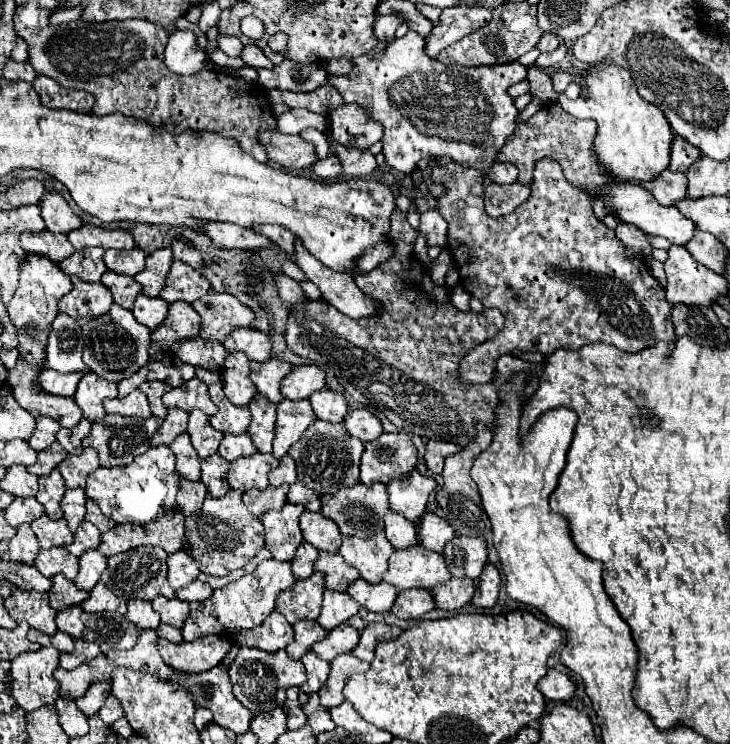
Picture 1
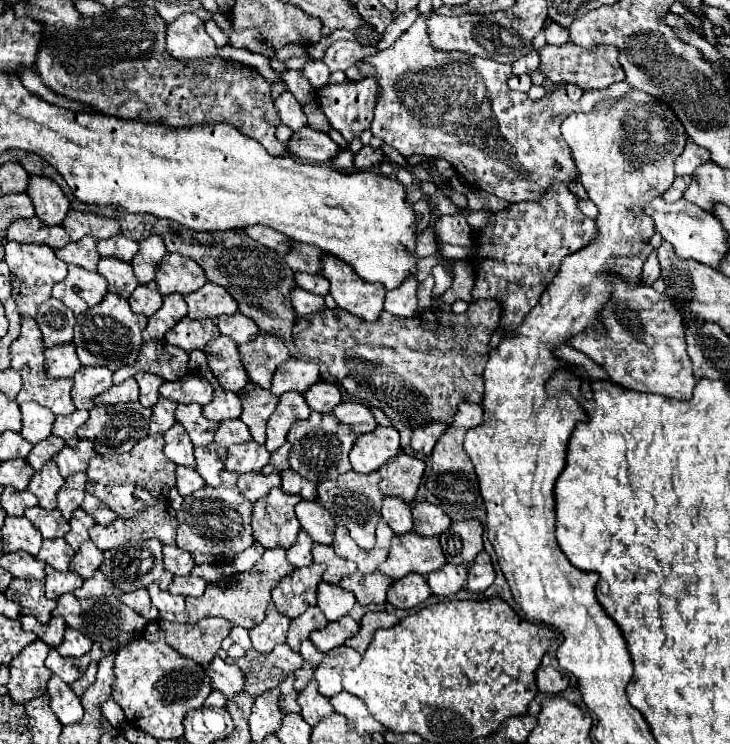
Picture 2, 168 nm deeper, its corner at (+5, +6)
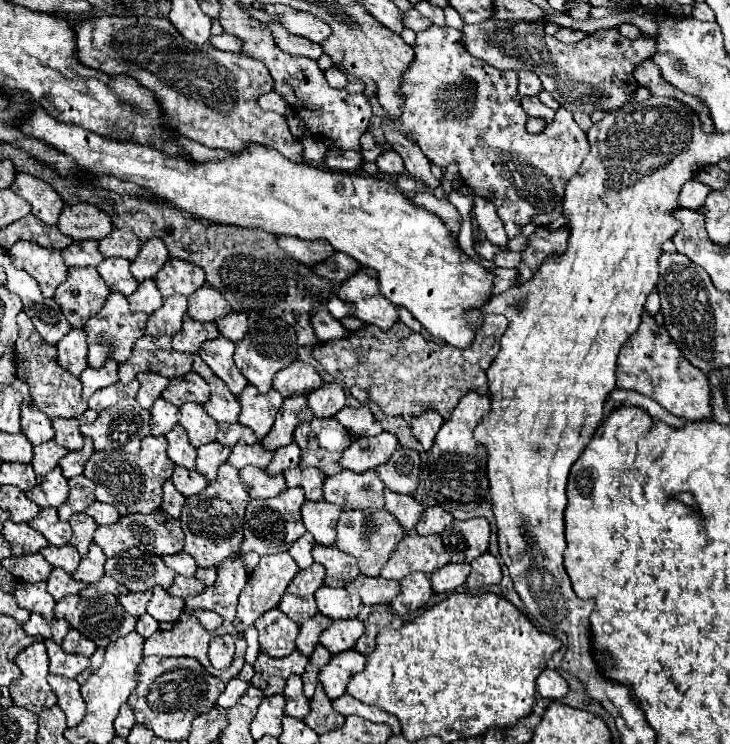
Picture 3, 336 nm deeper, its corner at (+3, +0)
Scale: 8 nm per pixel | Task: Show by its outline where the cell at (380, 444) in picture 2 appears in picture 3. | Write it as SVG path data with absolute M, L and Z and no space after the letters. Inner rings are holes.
M379 433L375 437L357 437L347 447L347 451L343 451L341 463L345 469L363 473L385 463L393 455L397 445L399 441L393 433Z

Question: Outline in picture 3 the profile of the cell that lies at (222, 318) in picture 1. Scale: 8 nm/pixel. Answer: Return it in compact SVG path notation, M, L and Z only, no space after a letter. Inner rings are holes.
M201 287L199 291L195 291L195 295L189 297L189 315L195 321L217 321L221 317L225 317L231 311L229 303L223 299L223 295L219 291L215 291L213 287Z

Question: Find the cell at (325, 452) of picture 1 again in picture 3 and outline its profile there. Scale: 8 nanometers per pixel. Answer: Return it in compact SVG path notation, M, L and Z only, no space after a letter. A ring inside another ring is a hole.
M313 419L311 423L301 423L295 429L293 439L301 447L301 469L317 467L323 475L343 471L339 457L341 451L351 445L351 435L337 419Z

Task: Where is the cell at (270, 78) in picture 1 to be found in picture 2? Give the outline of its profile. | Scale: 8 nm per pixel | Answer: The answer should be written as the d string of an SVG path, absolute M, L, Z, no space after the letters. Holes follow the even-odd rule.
M311 61L311 63L305 65L303 71L305 71L309 83L313 85L313 89L319 89L319 87L323 87L323 85L329 83L331 71L329 71L329 67L323 61Z

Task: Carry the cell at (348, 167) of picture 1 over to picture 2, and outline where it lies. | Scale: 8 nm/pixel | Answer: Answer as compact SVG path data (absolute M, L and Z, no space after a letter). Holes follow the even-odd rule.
M365 145L365 147L355 155L355 167L357 167L357 169L371 169L371 167L379 165L381 161L385 161L383 149L375 149L375 147L371 147L371 145Z

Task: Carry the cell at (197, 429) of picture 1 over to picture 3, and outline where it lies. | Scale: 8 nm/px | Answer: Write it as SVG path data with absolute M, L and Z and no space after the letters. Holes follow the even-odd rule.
M195 403L181 405L181 409L179 409L179 425L185 427L193 447L215 441L217 423L215 423L215 419L211 419L203 411L203 405L195 405Z

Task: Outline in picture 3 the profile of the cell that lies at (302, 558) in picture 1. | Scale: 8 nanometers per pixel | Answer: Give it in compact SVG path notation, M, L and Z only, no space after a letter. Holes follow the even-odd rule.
M305 533L301 539L297 539L293 543L293 547L289 549L289 555L295 559L295 563L299 565L299 569L307 569L311 567L313 563L313 557L311 557L311 549L315 545L315 539L311 533Z

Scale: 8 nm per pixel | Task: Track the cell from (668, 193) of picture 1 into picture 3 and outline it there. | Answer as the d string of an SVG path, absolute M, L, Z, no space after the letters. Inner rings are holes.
M689 179L683 187L681 187L681 193L679 193L679 207L689 207L689 209L697 209L703 205L703 199L707 197L707 193L711 191L711 187L695 181L695 179Z

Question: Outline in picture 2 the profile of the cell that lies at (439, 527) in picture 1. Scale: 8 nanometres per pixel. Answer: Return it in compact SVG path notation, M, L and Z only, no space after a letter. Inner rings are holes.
M423 501L423 503L413 505L413 523L415 523L417 533L427 535L427 537L437 537L445 529L449 529L451 519L437 505Z

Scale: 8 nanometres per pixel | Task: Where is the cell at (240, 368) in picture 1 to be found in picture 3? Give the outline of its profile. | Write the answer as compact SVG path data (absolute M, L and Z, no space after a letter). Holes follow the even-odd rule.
M217 337L213 341L203 343L203 347L199 349L199 357L203 361L207 361L207 365L213 369L213 373L227 383L227 387L231 389L233 395L239 395L245 389L247 379L235 367L233 351L235 351L235 343L231 343L229 339Z

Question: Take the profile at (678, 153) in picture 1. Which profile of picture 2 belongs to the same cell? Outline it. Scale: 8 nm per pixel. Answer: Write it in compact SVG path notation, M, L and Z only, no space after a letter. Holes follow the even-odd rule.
M689 141L687 147L685 147L685 151L675 161L675 173L677 175L691 175L699 165L703 165L709 159L711 157L709 157L707 149L703 149L703 147L695 145L693 141Z

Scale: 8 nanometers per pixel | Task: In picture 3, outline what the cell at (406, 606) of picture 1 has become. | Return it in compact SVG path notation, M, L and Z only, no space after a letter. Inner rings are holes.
M411 573L401 581L401 591L399 595L391 601L391 607L397 615L413 613L421 609L433 595L429 577L423 573Z

